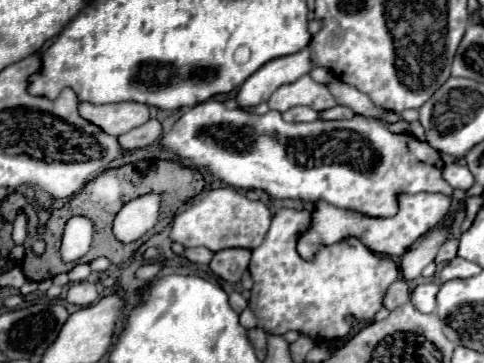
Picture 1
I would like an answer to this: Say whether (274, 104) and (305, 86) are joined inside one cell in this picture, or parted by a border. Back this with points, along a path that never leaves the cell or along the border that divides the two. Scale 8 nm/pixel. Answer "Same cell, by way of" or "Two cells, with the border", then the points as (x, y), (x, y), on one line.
Same cell, by way of (290, 97)

